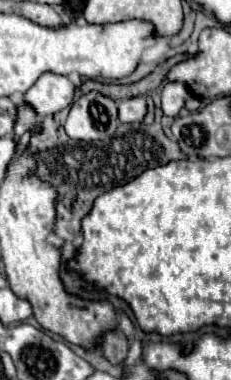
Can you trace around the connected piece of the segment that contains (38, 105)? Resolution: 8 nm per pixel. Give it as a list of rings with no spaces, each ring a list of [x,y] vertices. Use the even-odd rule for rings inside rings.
[[[43,74],[31,90],[27,90],[23,102],[31,104],[35,112],[43,118],[47,114],[55,114],[71,104],[75,96],[75,84],[67,76],[59,74]]]

